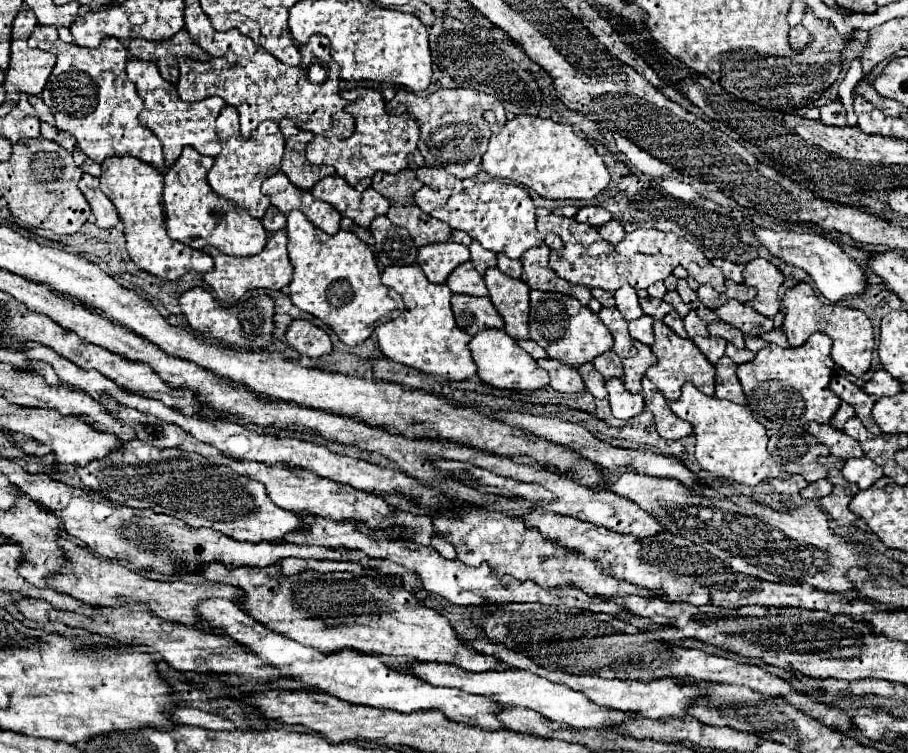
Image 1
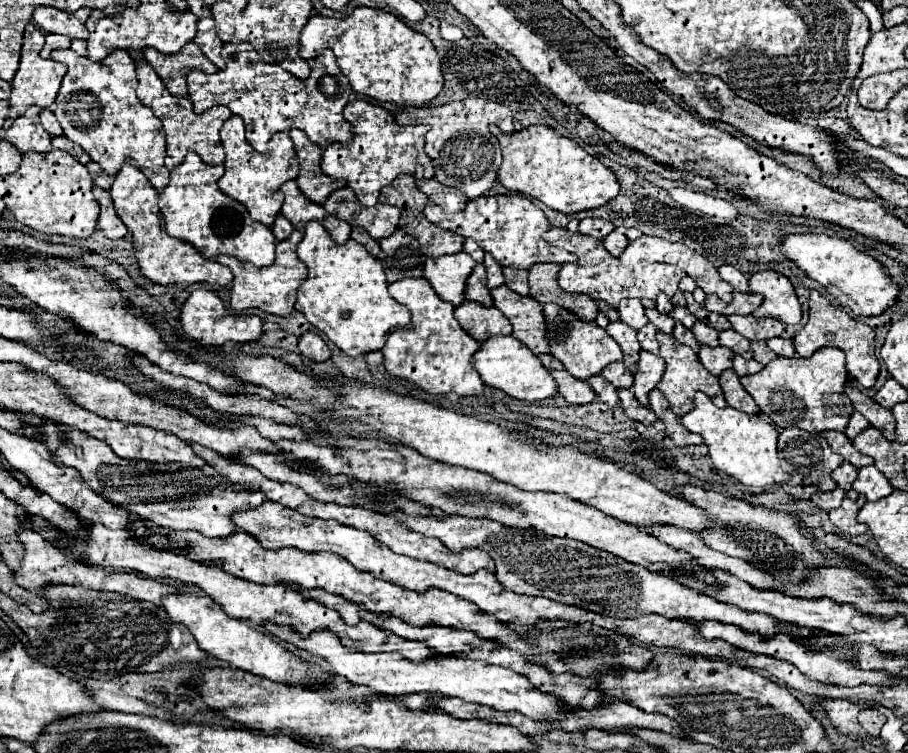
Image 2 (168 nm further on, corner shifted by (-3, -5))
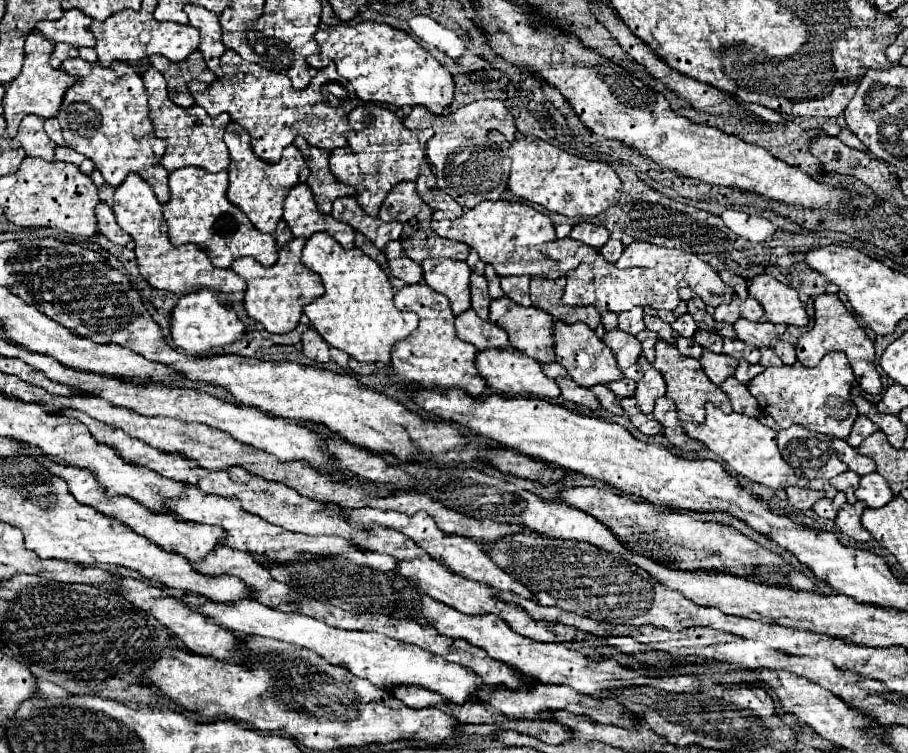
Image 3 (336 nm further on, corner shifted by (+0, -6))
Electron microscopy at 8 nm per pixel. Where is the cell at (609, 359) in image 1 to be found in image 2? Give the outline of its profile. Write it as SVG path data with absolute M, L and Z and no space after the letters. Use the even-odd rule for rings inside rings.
M616 361L616 363L612 363L612 365L608 365L604 371L602 371L602 377L606 379L606 381L610 381L616 389L620 389L620 387L632 387L632 373L620 363L620 361Z

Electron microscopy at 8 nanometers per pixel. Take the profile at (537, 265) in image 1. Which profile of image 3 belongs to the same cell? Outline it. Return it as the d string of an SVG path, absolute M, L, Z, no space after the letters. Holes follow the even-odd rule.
M531 278L531 302L535 308L541 308L545 312L549 312L555 320L561 320L565 324L575 324L575 322L583 322L587 324L591 330L595 330L601 324L601 316L599 310L593 306L585 306L585 308L573 308L573 306L565 306L561 302L565 290L565 280L545 280L545 278Z

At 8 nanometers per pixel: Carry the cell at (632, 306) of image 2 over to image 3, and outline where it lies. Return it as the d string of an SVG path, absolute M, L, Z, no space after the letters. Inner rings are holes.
M633 308L629 312L623 312L619 314L619 328L637 336L639 332L645 330L645 324L643 324L643 308Z

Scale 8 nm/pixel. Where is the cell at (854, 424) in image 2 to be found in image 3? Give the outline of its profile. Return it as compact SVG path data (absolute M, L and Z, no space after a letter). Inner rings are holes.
M859 416L859 418L855 420L855 424L853 424L853 430L851 430L847 442L849 442L853 448L857 448L867 436L871 436L871 434L877 432L877 430L879 430L877 424L873 424L871 420L867 420L865 416Z

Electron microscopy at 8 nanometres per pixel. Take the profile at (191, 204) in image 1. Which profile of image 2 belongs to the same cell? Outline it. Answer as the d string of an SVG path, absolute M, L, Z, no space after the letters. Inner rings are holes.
M190 153L182 165L170 171L170 183L162 189L158 203L164 215L166 233L192 243L206 259L226 253L256 267L270 265L274 261L276 247L272 231L266 225L254 221L242 203L230 199L218 189L216 181L222 177L222 173L224 165L208 165L196 153Z

